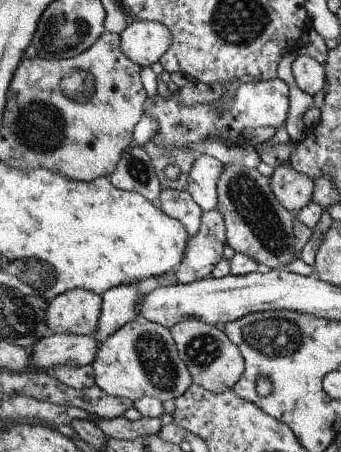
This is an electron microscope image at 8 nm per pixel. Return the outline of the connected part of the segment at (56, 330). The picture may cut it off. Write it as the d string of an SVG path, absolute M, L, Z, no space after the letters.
M73 288L48 306L48 330L53 334L93 335L97 332L103 299L101 294Z

